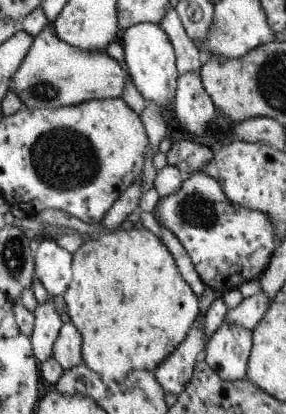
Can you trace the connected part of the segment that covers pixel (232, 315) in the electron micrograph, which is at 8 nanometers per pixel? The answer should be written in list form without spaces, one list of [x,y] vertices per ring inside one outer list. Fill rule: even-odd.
[[[260,290],[257,294],[243,298],[234,308],[228,307],[223,322],[252,330],[267,311],[270,301],[270,297]]]

